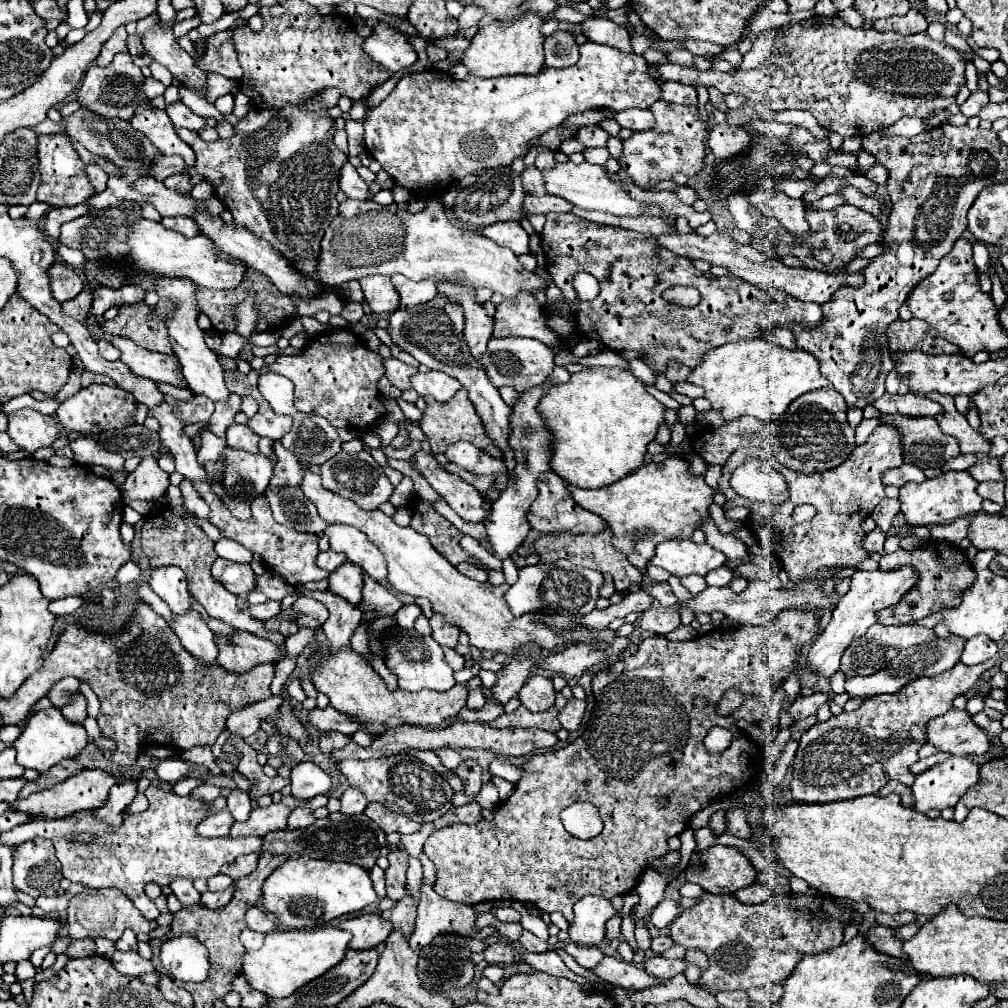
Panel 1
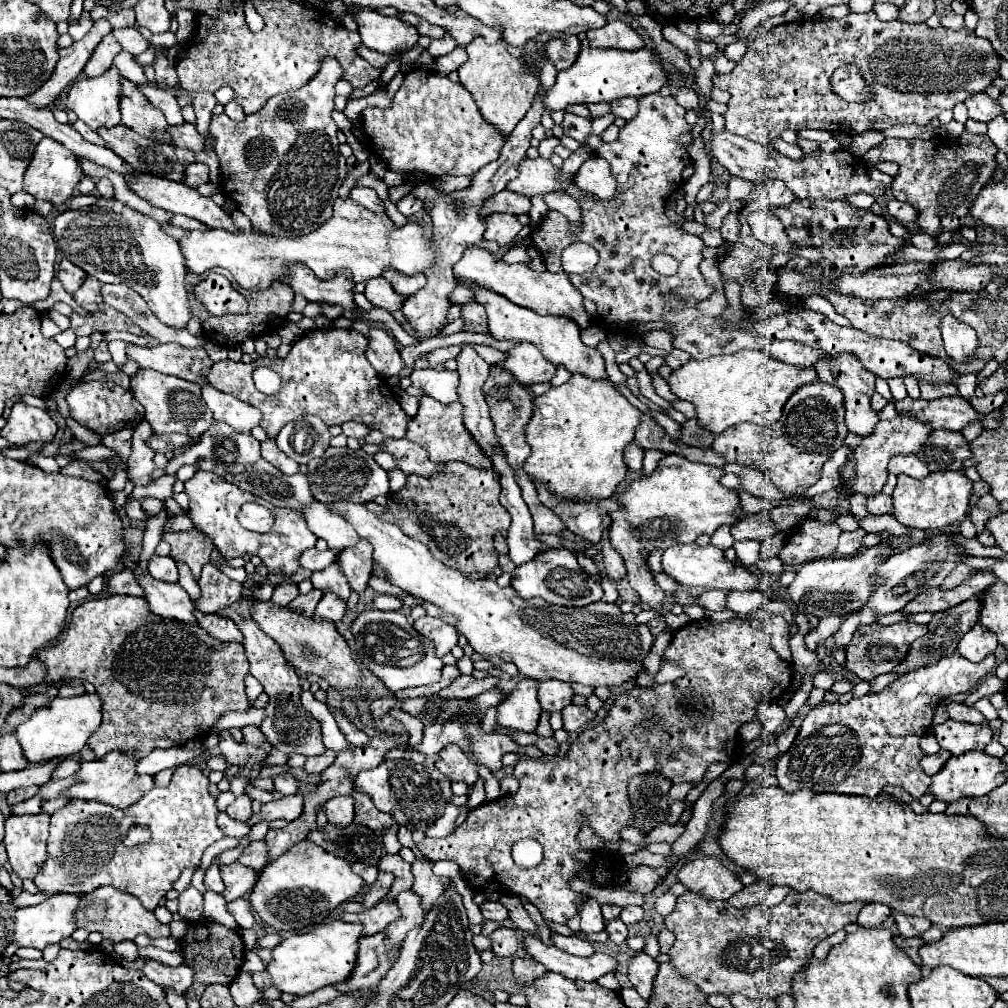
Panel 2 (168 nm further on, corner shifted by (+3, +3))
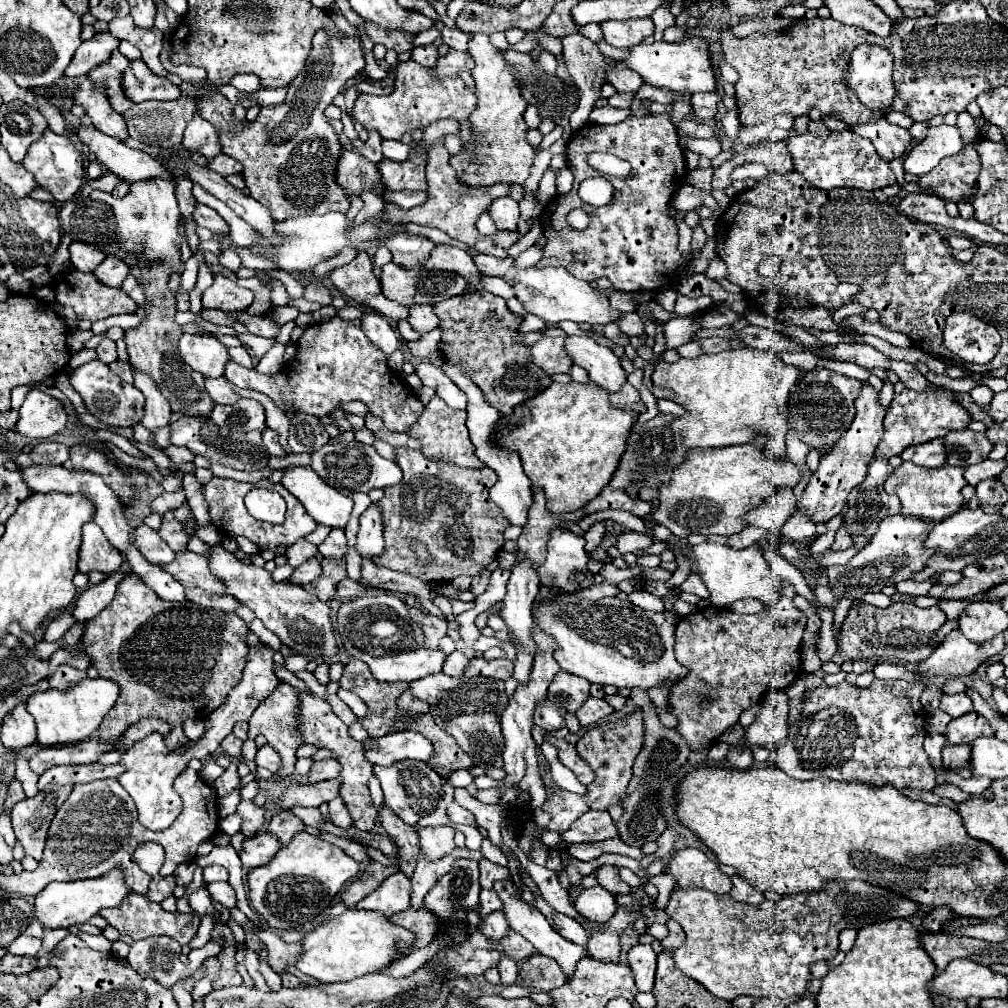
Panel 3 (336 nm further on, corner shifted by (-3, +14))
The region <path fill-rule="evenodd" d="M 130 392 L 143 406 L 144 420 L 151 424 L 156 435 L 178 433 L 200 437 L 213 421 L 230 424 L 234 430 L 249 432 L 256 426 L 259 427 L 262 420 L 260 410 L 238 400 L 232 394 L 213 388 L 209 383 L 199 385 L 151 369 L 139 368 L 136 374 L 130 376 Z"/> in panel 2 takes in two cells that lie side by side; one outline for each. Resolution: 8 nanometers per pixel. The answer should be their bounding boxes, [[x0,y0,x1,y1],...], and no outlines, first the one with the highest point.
[[130,368,213,437],[202,383,262,432]]

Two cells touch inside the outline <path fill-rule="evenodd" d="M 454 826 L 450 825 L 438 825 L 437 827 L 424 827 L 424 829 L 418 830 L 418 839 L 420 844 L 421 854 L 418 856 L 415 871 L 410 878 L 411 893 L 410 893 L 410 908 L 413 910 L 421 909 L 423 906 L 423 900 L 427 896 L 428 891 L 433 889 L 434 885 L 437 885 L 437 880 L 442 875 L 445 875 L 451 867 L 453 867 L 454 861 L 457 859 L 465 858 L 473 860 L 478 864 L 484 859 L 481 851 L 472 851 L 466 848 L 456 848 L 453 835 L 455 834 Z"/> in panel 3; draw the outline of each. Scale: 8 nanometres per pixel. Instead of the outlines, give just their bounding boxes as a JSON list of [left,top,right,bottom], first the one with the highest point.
[[418,825,456,861],[410,848,484,910]]

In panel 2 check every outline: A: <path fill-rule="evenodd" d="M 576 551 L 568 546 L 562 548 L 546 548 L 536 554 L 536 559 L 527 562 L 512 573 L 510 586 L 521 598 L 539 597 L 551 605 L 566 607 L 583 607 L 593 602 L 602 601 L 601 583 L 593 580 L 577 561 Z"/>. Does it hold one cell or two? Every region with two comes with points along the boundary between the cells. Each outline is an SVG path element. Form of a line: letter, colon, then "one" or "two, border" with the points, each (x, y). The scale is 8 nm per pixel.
A: one

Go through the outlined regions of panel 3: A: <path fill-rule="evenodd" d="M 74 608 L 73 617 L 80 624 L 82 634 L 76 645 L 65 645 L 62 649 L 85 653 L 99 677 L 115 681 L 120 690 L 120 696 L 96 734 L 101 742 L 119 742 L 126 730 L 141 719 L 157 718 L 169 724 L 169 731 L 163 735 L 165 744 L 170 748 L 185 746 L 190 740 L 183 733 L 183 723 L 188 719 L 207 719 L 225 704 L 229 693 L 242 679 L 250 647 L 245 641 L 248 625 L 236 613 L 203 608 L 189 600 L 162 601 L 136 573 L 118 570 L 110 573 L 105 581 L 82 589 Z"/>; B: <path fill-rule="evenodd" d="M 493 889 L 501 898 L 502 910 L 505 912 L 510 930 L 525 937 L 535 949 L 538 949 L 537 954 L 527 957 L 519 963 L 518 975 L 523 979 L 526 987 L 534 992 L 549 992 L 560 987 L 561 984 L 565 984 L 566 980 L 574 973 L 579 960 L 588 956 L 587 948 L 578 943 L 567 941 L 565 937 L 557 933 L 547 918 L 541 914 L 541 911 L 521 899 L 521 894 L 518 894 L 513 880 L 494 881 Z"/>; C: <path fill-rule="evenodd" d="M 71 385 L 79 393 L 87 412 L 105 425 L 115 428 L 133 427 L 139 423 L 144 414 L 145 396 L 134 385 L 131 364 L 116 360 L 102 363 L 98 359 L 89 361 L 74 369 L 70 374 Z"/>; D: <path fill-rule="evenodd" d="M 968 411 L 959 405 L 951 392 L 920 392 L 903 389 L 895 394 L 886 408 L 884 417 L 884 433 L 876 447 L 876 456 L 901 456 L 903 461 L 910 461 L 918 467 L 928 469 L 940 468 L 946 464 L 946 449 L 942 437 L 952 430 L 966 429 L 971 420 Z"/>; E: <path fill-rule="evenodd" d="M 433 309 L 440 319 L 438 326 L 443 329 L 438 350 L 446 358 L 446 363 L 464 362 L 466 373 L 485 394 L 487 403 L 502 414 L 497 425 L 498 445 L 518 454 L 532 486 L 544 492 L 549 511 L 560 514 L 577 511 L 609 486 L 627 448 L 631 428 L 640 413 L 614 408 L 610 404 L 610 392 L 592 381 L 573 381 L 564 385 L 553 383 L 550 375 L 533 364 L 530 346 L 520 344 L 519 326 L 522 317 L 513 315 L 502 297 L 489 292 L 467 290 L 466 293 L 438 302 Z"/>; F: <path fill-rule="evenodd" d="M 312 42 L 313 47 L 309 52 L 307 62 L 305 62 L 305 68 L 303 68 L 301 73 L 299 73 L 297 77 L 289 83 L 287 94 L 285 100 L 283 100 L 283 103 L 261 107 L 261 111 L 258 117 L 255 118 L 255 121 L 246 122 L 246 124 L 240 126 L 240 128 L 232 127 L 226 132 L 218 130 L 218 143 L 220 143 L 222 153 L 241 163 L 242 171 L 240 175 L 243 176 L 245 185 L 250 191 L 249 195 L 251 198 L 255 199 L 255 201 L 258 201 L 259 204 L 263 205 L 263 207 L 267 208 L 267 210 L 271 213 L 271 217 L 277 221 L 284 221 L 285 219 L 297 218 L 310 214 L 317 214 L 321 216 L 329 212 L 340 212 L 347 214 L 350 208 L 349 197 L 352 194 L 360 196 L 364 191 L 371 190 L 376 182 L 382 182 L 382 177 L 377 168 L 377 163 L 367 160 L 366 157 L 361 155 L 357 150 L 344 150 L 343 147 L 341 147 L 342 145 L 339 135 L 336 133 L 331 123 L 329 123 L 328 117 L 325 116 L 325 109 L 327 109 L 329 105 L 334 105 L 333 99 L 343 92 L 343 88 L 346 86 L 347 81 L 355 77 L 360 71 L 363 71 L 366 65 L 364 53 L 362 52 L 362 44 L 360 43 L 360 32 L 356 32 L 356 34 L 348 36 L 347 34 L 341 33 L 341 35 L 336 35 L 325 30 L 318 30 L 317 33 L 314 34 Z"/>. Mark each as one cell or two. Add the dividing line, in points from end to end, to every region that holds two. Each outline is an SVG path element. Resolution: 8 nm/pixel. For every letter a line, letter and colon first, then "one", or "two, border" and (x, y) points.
A: two, border (128, 573), (116, 585), (110, 603), (91, 618), (84, 619), (79, 623)
B: two, border (537, 952), (550, 956), (567, 978)
C: two, border (108, 364), (120, 378), (133, 384)
D: two, border (941, 438), (938, 437), (925, 442), (911, 444), (900, 453), (901, 455)
E: two, border (551, 381), (543, 390), (519, 404), (510, 414), (502, 415)
F: two, border (344, 150), (336, 164), (336, 180), (348, 198)

